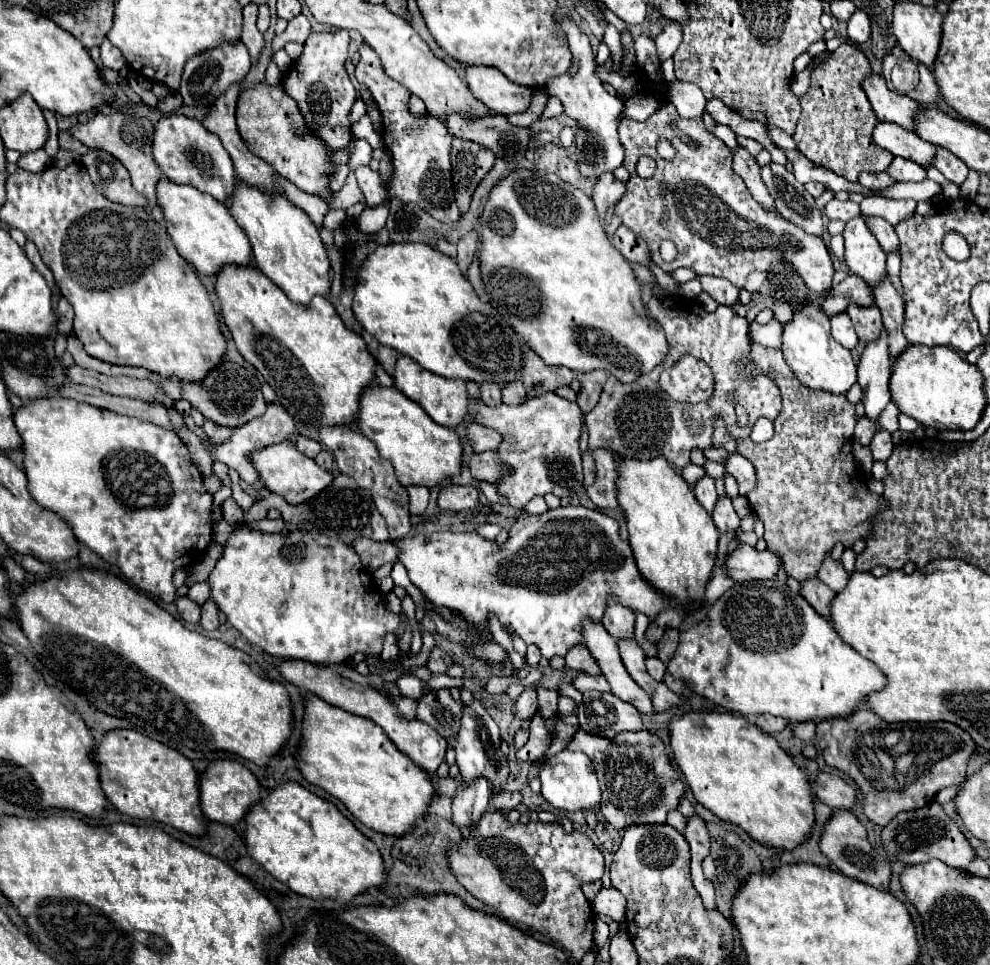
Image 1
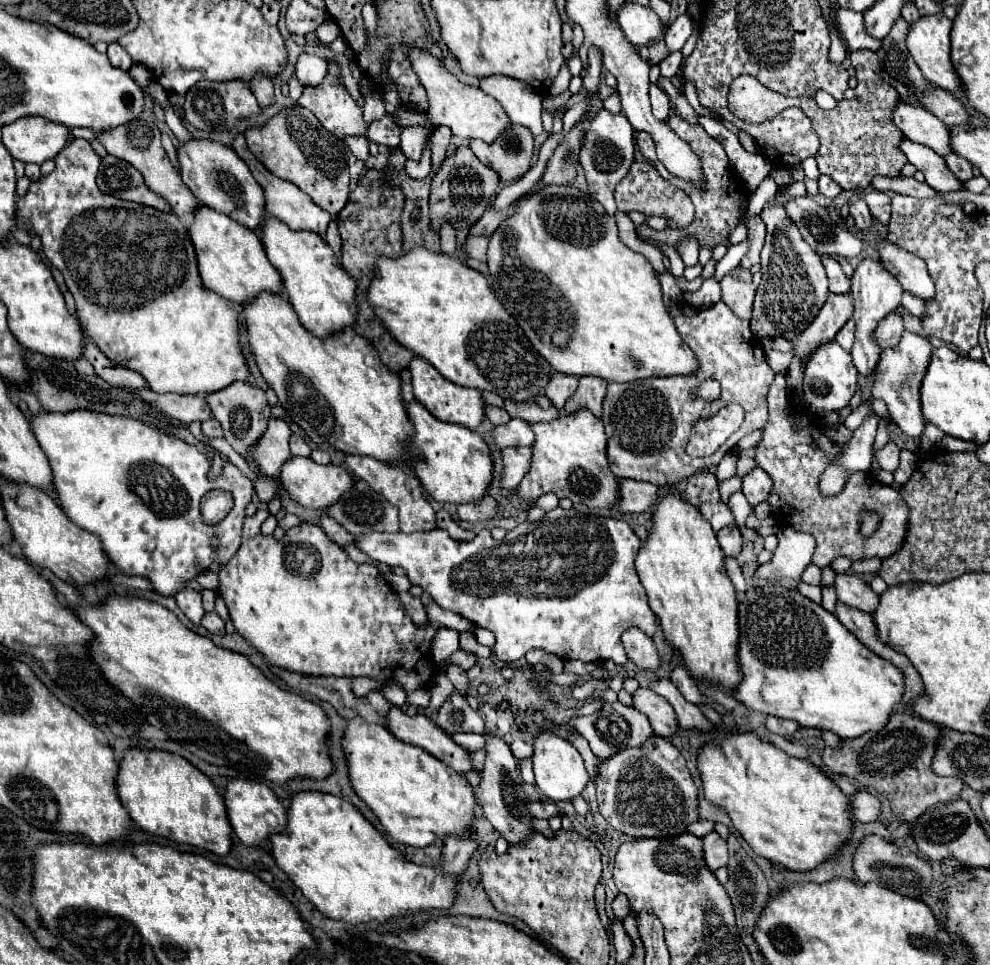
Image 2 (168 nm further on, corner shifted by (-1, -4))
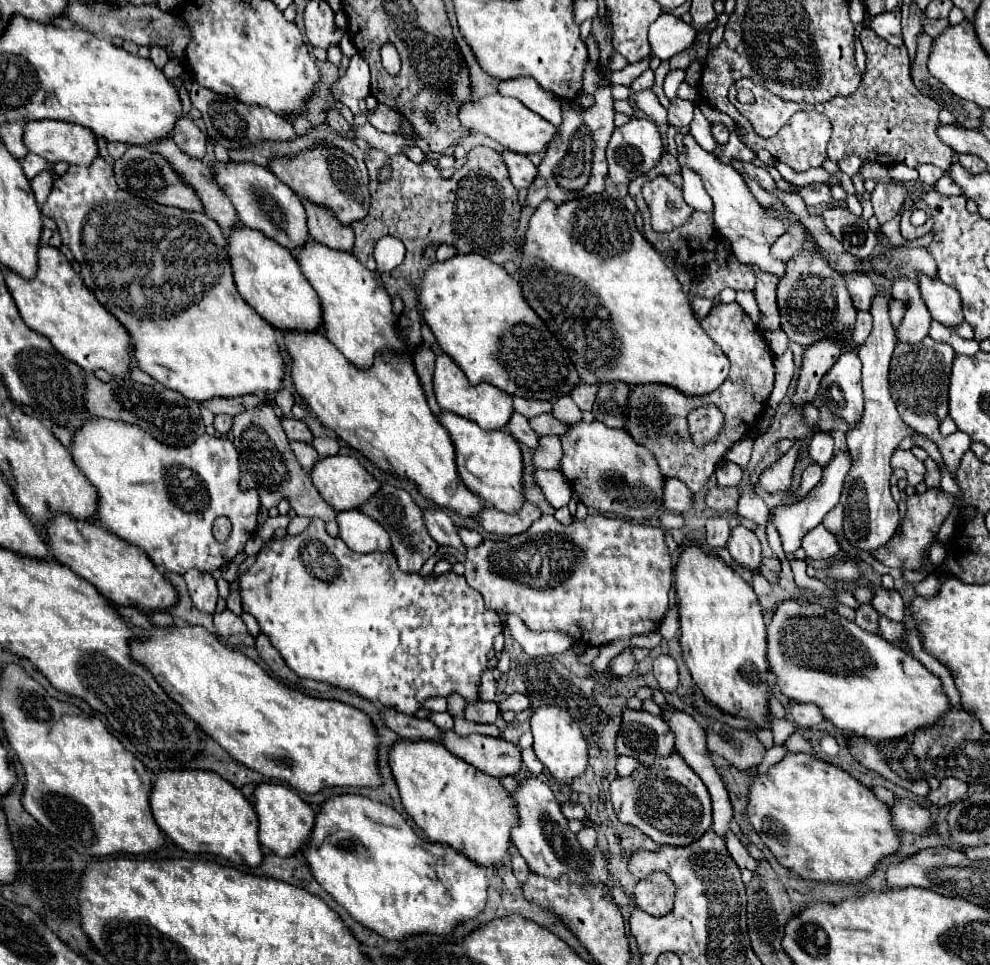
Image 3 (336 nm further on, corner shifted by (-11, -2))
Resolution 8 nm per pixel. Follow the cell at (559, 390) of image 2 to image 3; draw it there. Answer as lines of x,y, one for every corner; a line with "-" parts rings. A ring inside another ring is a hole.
577,384
575,390
571,390
571,398
573,402
581,408
581,410
591,410
593,402
595,402
595,396
597,396
597,390
599,390
599,384

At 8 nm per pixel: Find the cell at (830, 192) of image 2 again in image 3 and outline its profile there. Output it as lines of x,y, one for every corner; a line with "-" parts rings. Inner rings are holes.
847,158
847,160
841,160
839,162
839,170
843,172
843,174
847,174
849,178
853,178
857,172
859,172
859,168
861,168
861,160
859,158

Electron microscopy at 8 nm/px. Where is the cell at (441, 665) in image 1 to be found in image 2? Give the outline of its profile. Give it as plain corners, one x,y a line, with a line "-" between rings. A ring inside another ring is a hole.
451,664
451,666
447,668
447,676
449,676
449,680
453,682
453,686
457,688
457,692
461,692
461,694
465,694
465,692
467,692
467,688
469,688
471,680
467,678
467,674
465,674
465,670
463,670
463,668
459,668
459,666

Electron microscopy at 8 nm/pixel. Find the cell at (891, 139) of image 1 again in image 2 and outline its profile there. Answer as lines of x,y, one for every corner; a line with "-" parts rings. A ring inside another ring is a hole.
909,140
901,142
901,150
907,156
907,160
913,166
917,166
917,170
923,172
925,182
929,186
933,186
937,192
957,192
957,190
963,190
963,182
959,182
949,172
945,160
937,152
925,148
921,144
909,142

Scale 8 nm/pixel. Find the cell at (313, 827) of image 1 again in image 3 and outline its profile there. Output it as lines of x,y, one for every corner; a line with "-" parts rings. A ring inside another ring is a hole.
359,794
331,796
317,812
309,842
301,848
313,878
353,920
389,938
403,940
411,934
451,934
457,922
475,918
487,900
487,872
471,858
449,846
421,840
409,822
393,808

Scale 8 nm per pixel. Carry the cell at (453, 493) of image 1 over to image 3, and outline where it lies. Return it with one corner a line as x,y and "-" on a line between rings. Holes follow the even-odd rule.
523,502
521,510
517,514
505,514
495,508
483,508
477,514
477,522
487,532
495,532
499,536
515,536
515,534
525,532
531,526
531,522
537,520
539,516
541,516
541,512
537,506

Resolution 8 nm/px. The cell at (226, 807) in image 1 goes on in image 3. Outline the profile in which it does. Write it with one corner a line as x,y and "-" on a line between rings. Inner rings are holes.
263,782
253,792
255,812
259,818
259,842
263,848
271,850
277,856
293,856
301,850
303,842
309,838
315,814
309,804
305,804
295,790
283,784

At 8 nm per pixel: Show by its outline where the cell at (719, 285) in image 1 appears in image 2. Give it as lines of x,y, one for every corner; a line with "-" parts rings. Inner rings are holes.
737,266
729,274
721,278
721,288
723,288
723,302
729,304
729,308
739,316
751,320
751,310
753,310
753,298
755,298
755,284
753,284
753,274
747,268

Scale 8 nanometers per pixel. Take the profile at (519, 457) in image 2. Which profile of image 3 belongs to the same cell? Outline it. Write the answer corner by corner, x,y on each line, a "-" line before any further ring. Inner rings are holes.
541,436
537,448
533,448
533,466
553,470
561,460
561,444
557,436

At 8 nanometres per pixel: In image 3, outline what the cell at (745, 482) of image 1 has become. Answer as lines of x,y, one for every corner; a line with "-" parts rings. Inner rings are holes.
796,438
791,450
777,462
773,462
771,466
767,466
761,474
759,474
759,486
769,492
787,492
791,488
791,476
797,460
797,452
802,446
803,439

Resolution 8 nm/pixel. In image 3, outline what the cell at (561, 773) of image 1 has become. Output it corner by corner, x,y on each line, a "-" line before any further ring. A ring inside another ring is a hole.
557,706
537,708
531,716
531,732
533,732
533,750
537,758
543,762
543,766
551,772
551,776
557,782
571,782
585,774
589,758
587,742
567,710
561,710

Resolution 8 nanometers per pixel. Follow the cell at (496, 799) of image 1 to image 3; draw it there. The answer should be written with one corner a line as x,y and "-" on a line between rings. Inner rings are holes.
565,802
561,804
561,812
567,820
585,820
585,810
581,804
573,804
573,802

